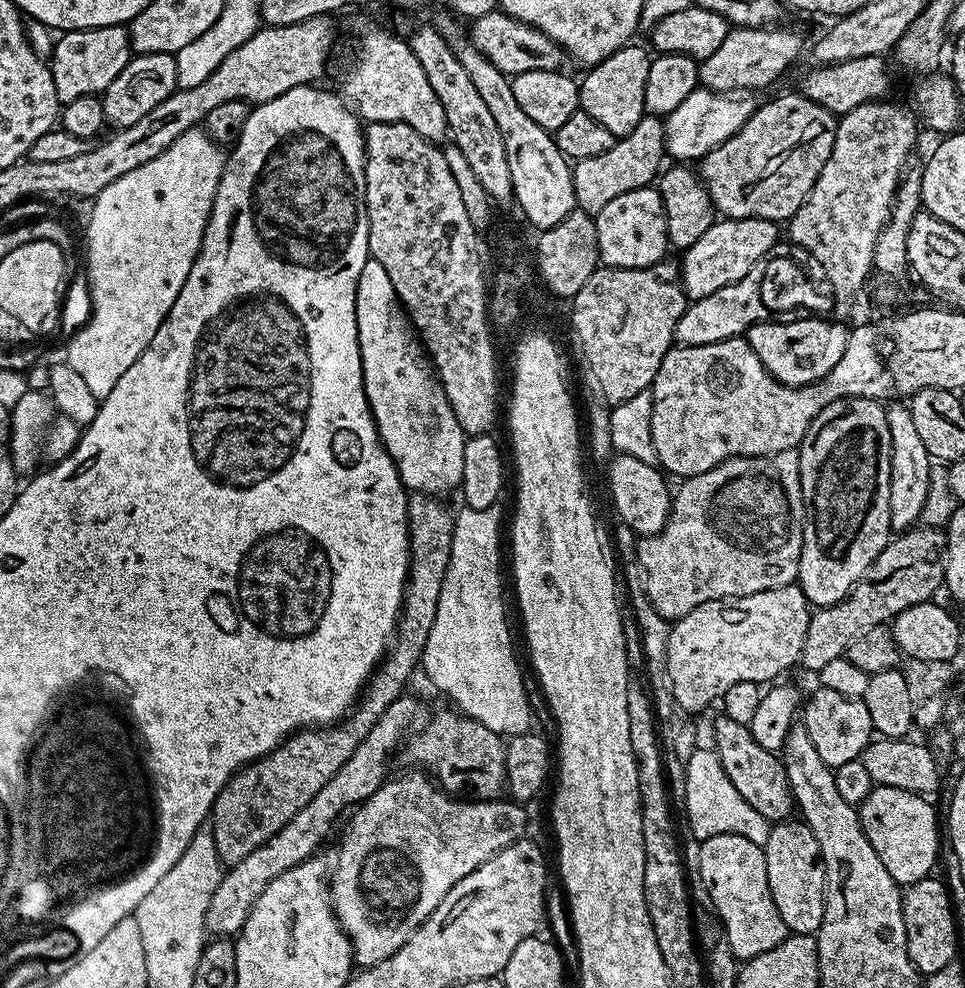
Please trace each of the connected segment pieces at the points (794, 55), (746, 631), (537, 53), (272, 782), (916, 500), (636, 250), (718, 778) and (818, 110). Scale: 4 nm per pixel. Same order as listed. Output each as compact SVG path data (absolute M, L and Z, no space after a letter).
M729 27L722 46L718 46L710 58L699 61L699 83L714 92L729 94L770 87L799 58L804 48L803 38L794 29L780 27Z
M799 583L778 586L778 590L762 590L758 594L730 596L727 600L702 602L690 614L675 621L668 630L668 669L674 698L689 714L719 701L734 682L754 682L761 686L775 681L787 668L797 667L802 642L806 642L806 626L810 605Z
M493 10L475 17L471 21L472 32L470 39L478 49L480 55L485 56L499 72L511 78L518 74L526 74L526 70L550 70L557 71L560 64L566 60L566 53L560 45L542 34L534 26L524 24L520 20L508 16L505 12Z
M412 492L408 497L408 583L404 586L404 605L400 607L400 620L396 624L395 637L384 659L377 664L347 719L331 726L309 726L293 732L273 752L267 752L265 756L258 757L251 764L245 764L239 772L234 773L212 803L210 831L221 865L231 866L242 862L242 858L258 850L258 846L262 846L266 838L274 838L274 834L278 834L278 830L282 830L282 826L290 822L290 818L294 818L294 814L298 814L298 810L302 810L302 806L306 806L306 802L310 802L310 798L314 798L314 794L318 794L318 790L322 790L322 786L326 786L326 782L330 782L330 778L334 778L338 770L342 770L362 738L370 734L382 710L386 710L390 702L399 698L407 689L404 687L407 686L412 671L420 668L422 650L426 650L426 638L430 638L430 630L434 626L434 614L438 614L438 594L442 594L442 582L450 566L450 550L456 525L453 509L448 509L444 503L441 497L432 496L429 492Z
M892 402L887 405L890 426L890 522L893 529L907 530L924 515L928 490L932 482L934 460L928 455L917 433L909 405Z
M649 186L638 190L626 190L626 194L618 194L594 217L598 230L598 250L601 265L610 268L648 268L652 264L661 263L665 259L664 251L669 251L666 234L666 210L662 206L659 187Z
M697 748L692 752L687 770L682 777L684 783L684 800L686 802L686 818L691 832L697 841L718 834L737 833L739 836L750 838L750 842L763 847L769 840L771 823L762 818L752 806L734 789L734 784L726 776L721 760L713 749Z
M793 92L776 96L765 104L763 101L755 114L744 123L742 130L738 130L738 134L726 138L722 146L710 150L710 154L699 161L700 178L721 217L730 220L762 218L777 222L791 221L792 215L804 205L812 183L818 174L822 174L822 166L826 166L826 158L830 158L830 150L834 150L837 117L830 110L818 106L818 102Z

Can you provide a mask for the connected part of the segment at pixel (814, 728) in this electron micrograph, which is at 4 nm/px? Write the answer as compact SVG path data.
M813 687L812 697L802 704L802 723L810 734L810 742L818 746L818 754L822 754L822 762L835 769L846 766L846 762L861 759L866 746L874 739L874 729L870 722L870 710L866 710L863 699L851 700L835 690Z

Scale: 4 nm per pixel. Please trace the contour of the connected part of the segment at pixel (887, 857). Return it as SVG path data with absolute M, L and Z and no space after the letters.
M876 786L868 793L868 797L858 805L860 813L860 825L878 858L882 858L882 866L890 870L890 878L894 878L896 883L901 886L907 886L927 880L933 875L932 867L937 867L938 853L942 832L936 829L936 812L927 804L923 795L906 790L898 790L894 786Z

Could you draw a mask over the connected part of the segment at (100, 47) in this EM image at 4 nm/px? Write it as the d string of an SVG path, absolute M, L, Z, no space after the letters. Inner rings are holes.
M115 24L105 28L77 28L63 33L55 41L50 53L50 67L54 78L54 90L58 90L61 105L74 102L74 98L100 96L122 74L132 59L132 42L127 27Z

